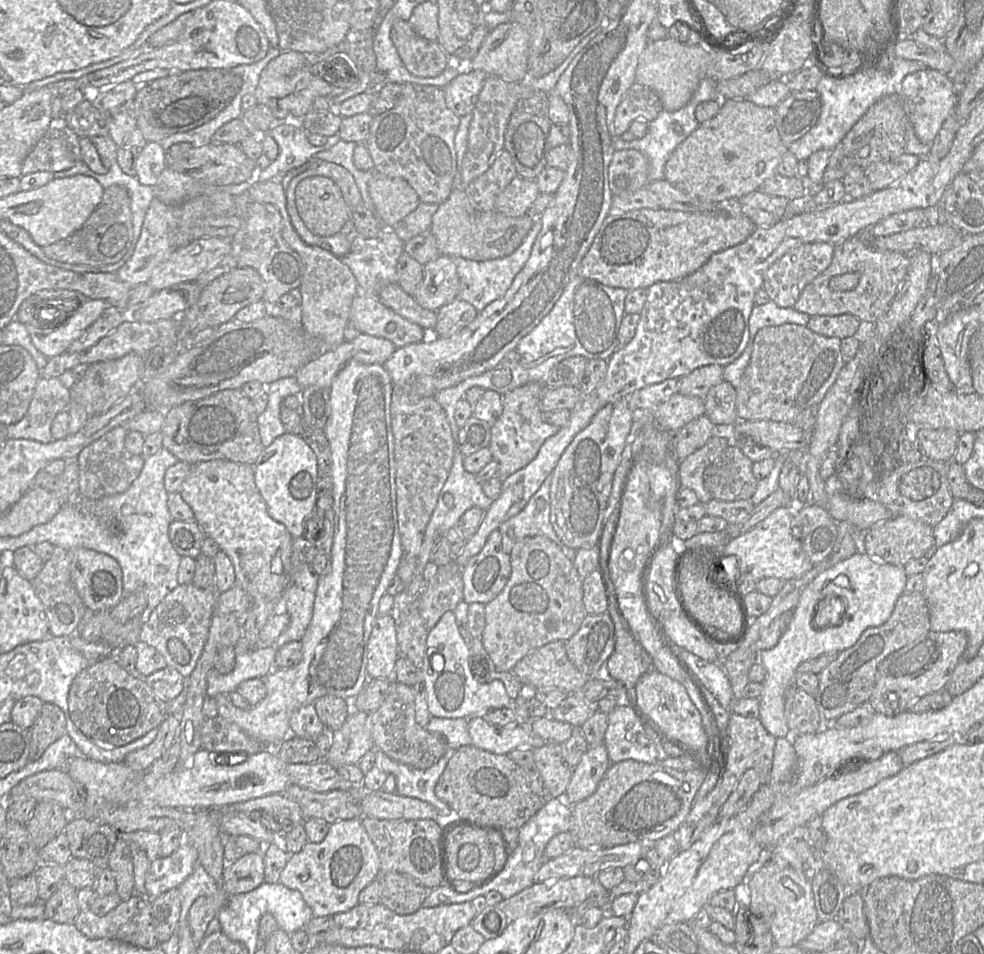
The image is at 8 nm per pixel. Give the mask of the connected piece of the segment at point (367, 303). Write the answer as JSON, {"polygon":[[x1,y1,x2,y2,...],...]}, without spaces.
{"polygon":[[360,291,353,299,351,305,350,324,357,332,385,338,391,341,397,348,422,342,428,337,428,332,420,325,401,317,392,309,385,306,380,299,368,297]]}

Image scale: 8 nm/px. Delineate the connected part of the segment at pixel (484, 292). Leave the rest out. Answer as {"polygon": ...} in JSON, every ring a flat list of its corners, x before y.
{"polygon":[[540,217,536,218,533,226,523,239,521,245,510,255,485,261,468,260,461,257,452,257,460,280,460,290,456,299,465,300,480,312,491,302,503,297,510,288,515,276,527,263,535,239,541,230]]}

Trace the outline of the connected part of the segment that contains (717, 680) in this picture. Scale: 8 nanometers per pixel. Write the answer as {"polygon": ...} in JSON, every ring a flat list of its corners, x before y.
{"polygon":[[676,646,677,651,703,685,724,708,729,708,733,699,733,691,729,679,718,662,712,662]]}

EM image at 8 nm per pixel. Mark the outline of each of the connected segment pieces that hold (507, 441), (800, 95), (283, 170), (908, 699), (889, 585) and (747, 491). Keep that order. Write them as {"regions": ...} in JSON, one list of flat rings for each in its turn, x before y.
{"regions":[[[530,382,517,387,502,397,503,411,491,426,489,448,493,459,499,464,498,476,505,478,529,464,538,454,545,440,560,430,559,427,545,423,541,418,540,394,544,385]],[[816,90,791,92,774,109,780,138,789,146,817,123,821,112,820,96]],[[276,122,268,134,278,145,278,156,265,169,256,165,252,182,277,180,292,169,301,167,315,154,328,150,340,141,339,135,334,134,325,145,314,146,309,143,306,132,298,122]],[[930,630,915,641,891,653,879,665,876,683,869,698,876,713,894,716,910,709,920,698,943,690,963,657,968,642,964,631]],[[857,552,821,572,805,587,778,643,759,652,758,662,765,667,766,676,759,697,758,719,771,735,791,737,784,712,785,694,794,683,797,667,822,654,841,652,853,646,867,628,883,625,905,591,907,579,904,567]],[[730,438,729,446,705,469,703,481,712,499,737,501,751,499,757,488,758,480,753,475,753,462]]]}

